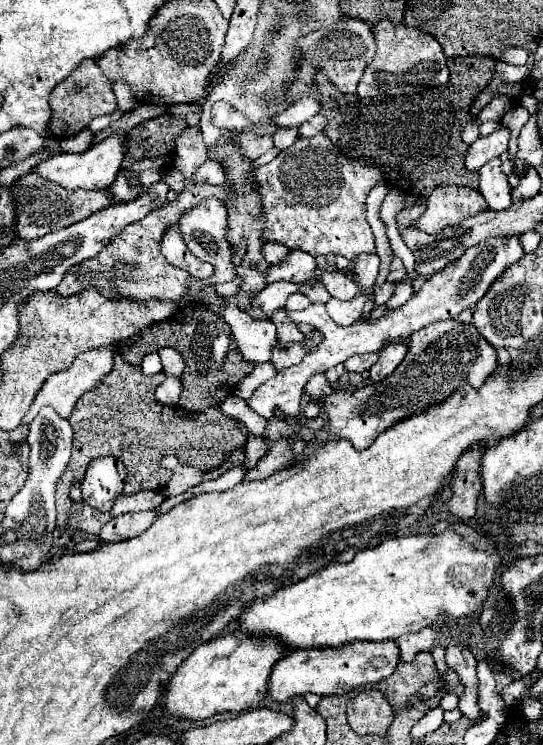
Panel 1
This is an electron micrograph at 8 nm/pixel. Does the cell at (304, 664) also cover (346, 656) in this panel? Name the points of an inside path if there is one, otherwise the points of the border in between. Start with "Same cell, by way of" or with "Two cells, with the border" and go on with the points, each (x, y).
Same cell, by way of (310, 666)

